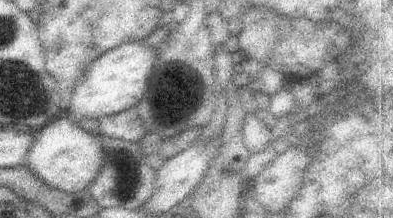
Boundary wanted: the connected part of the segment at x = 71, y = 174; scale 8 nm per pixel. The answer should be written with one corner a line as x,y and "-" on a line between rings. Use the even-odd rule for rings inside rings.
69,116
55,117
38,132
27,150
25,166
48,187
72,195
86,189
97,176
104,161
103,146
96,135
83,130

